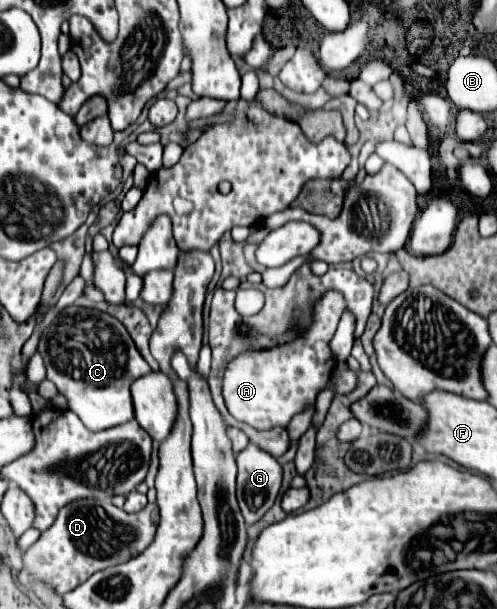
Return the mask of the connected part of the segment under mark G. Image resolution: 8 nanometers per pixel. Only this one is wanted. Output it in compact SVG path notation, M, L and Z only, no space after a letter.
M247 445L247 449L243 449L239 455L237 455L237 467L239 467L239 473L237 473L237 501L239 501L239 507L241 507L241 513L245 517L245 523L251 525L255 521L259 521L267 509L271 509L279 489L281 489L281 477L283 477L283 471L281 471L281 465L275 461L275 457L271 457L269 453L261 451L259 447L255 445Z

